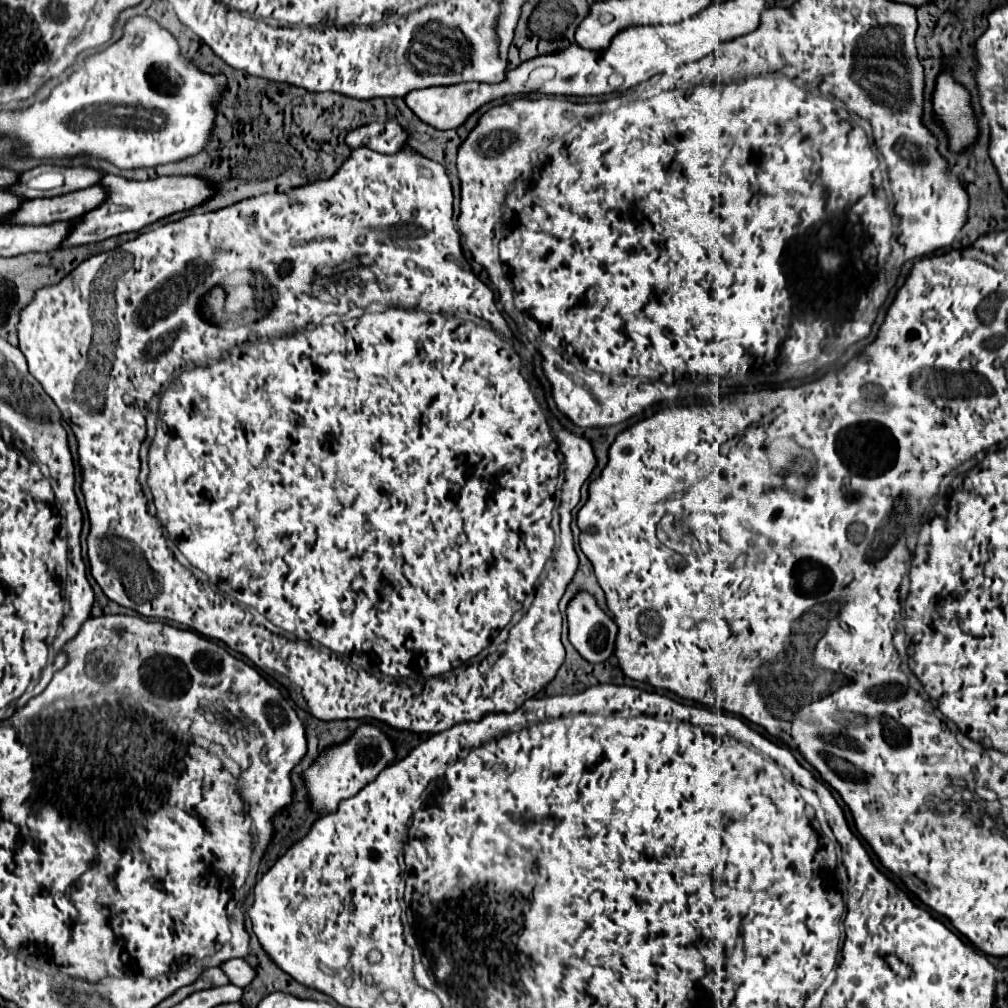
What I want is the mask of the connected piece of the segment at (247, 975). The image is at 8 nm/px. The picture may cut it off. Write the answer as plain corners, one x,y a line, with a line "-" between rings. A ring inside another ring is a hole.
233,958
233,960
223,962
221,970
227,974
229,982
237,984
239,988
245,988
253,980
253,976
255,976
253,968
249,968
249,964
243,958

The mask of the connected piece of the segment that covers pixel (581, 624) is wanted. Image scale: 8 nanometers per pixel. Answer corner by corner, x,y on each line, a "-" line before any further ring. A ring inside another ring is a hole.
579,590
571,598
567,606
567,620
569,642
585,660
605,662
611,656
615,648
617,624
599,608
597,598
591,592

